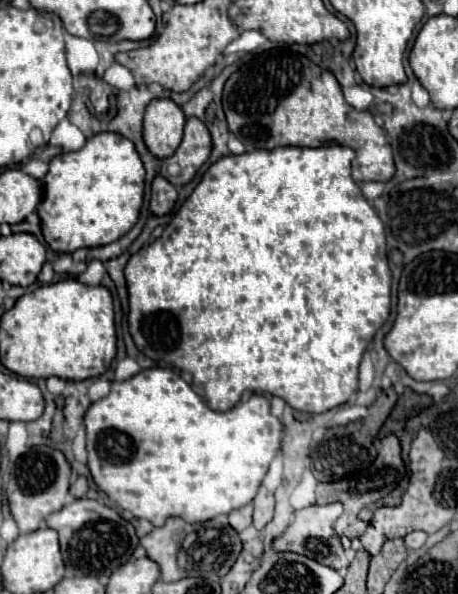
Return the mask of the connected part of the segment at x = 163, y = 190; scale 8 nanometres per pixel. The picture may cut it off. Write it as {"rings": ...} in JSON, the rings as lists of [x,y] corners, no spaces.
{"rings":[[[155,176],[151,184],[151,200],[149,200],[149,212],[155,216],[165,216],[177,200],[177,190],[171,182],[167,182],[163,176]]]}

